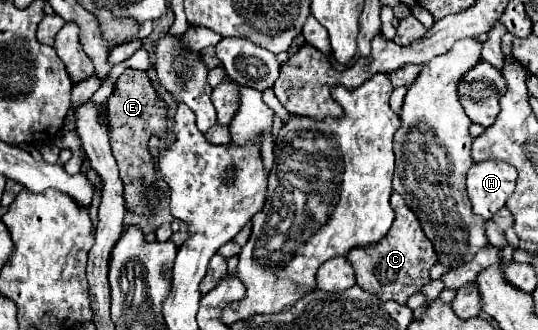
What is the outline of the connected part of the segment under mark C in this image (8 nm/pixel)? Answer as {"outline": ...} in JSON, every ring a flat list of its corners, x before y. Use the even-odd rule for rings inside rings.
{"outline":[[392,193,390,199,396,219,388,231,386,237,382,237,376,245,370,247,356,247,348,253,348,261,356,271,356,283,374,295,378,295,384,301,396,301,406,303,414,293,420,293,426,283,430,283,430,267,438,261,432,243,424,235,418,217,406,207,402,195]]}

